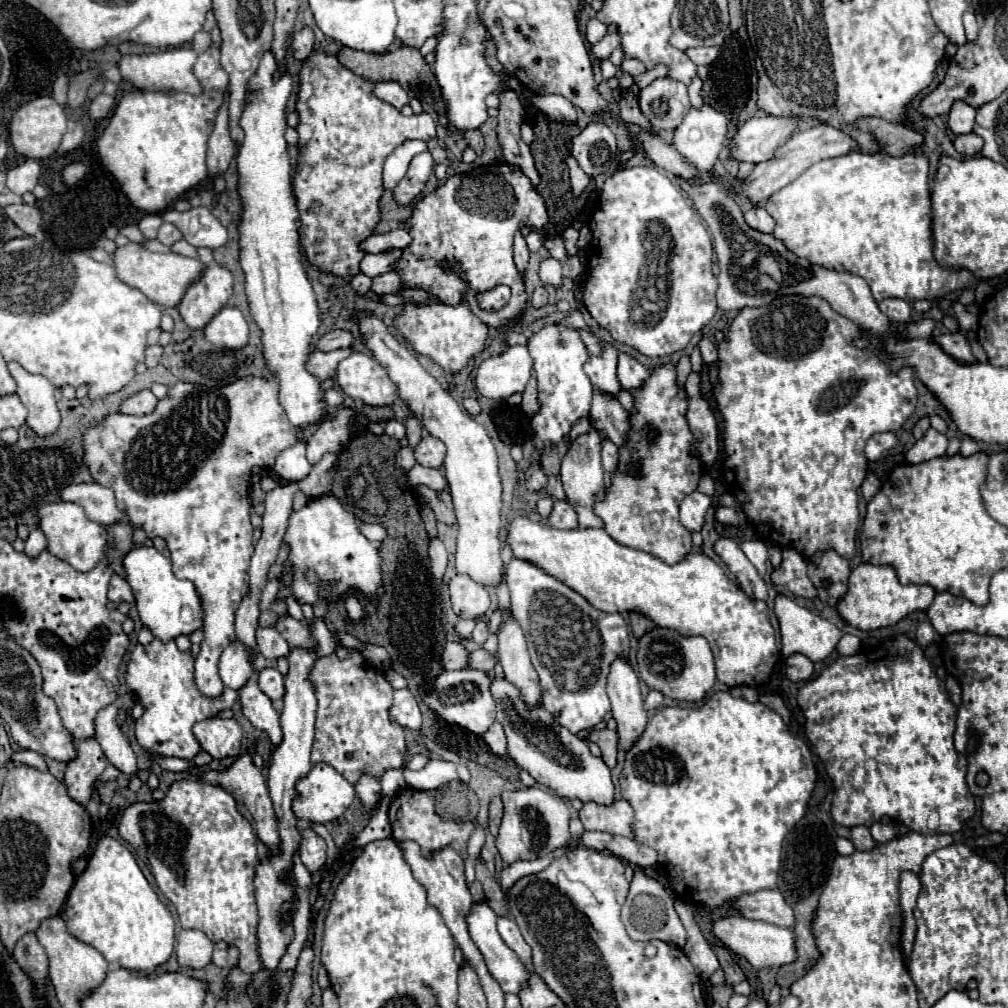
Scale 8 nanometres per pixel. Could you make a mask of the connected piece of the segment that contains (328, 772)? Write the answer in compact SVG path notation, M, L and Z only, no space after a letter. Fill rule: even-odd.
M318 762L312 766L310 774L302 776L296 784L296 798L292 802L292 810L298 820L306 820L310 824L326 824L336 820L354 800L354 786L344 780L340 772L336 772L330 764Z

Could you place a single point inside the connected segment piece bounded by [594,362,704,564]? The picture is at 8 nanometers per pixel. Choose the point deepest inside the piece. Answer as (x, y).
(659, 464)

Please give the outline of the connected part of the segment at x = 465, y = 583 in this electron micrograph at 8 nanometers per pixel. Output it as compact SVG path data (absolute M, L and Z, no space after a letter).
M456 574L450 580L450 598L452 598L452 608L458 616L464 618L478 618L486 614L490 608L490 596L488 590L472 580L470 576Z

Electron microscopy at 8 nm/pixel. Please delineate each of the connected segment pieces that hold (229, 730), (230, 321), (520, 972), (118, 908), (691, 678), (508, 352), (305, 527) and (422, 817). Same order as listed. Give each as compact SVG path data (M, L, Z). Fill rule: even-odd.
M208 718L194 724L194 736L200 742L202 750L208 752L214 760L226 756L238 756L242 750L242 728L240 724L230 718Z
M222 306L204 326L204 336L218 348L242 348L248 342L248 324L236 306Z
M474 902L470 914L466 916L468 932L470 932L470 938L472 938L472 942L476 944L476 948L482 952L490 976L500 984L500 988L502 988L504 992L518 994L520 984L528 978L528 972L526 972L526 968L524 968L524 964L518 960L518 956L516 956L516 954L504 944L504 940L500 938L500 934L498 934L498 930L496 930L496 918L498 918L498 916L492 912L492 908L490 908L486 902Z
M100 838L86 870L76 878L64 904L66 928L80 942L96 948L108 962L152 974L174 950L174 920L138 868L132 852L114 838Z
M654 626L638 640L638 672L640 678L648 684L648 688L662 692L674 700L682 702L698 702L706 696L706 692L716 682L714 658L712 650L702 636L682 636L676 630Z
M508 346L500 356L486 358L480 364L478 374L476 374L476 388L486 398L504 400L516 392L520 392L520 394L524 392L524 388L532 376L532 370L534 370L534 360L528 354L528 348L526 346Z
M322 496L306 508L292 512L284 540L290 542L288 562L294 566L294 584L292 588L280 586L278 598L292 594L300 604L314 604L320 598L336 600L350 588L368 596L382 594L378 548L360 534L358 520L338 502L338 498Z
M404 788L400 790L390 804L390 824L392 824L392 836L396 840L414 840L422 846L424 854L442 848L442 846L452 846L456 848L456 852L466 852L466 844L468 838L474 830L472 822L460 824L460 822L444 822L440 820L440 816L434 812L434 790L428 792L418 792L418 790L410 790Z

